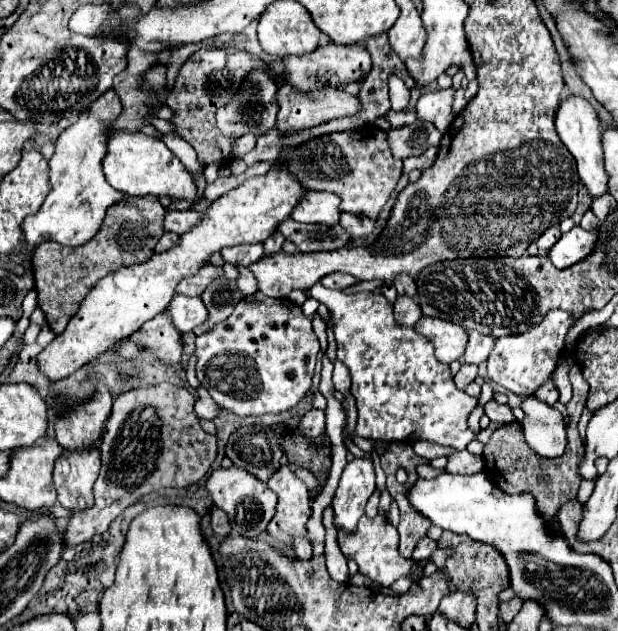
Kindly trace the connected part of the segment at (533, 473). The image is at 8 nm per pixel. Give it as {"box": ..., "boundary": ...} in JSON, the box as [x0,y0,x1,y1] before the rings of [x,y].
{"box":[484,365,588,519],"boundary":[[[574,365],[570,369],[570,381],[572,381],[572,389],[574,389],[574,397],[572,401],[566,405],[568,411],[568,419],[570,425],[566,427],[566,451],[562,457],[556,459],[544,459],[536,453],[532,453],[532,449],[526,445],[524,435],[520,433],[520,425],[518,423],[506,423],[500,425],[490,441],[484,445],[484,471],[490,477],[490,481],[494,481],[494,485],[498,485],[502,491],[506,493],[530,493],[538,505],[538,513],[542,513],[544,519],[554,519],[558,509],[568,503],[570,499],[576,497],[578,493],[578,485],[580,485],[580,477],[578,477],[578,465],[580,465],[580,457],[584,457],[584,443],[578,437],[578,429],[574,429],[574,425],[578,423],[586,397],[588,397],[588,383],[584,381],[580,367]]]}

